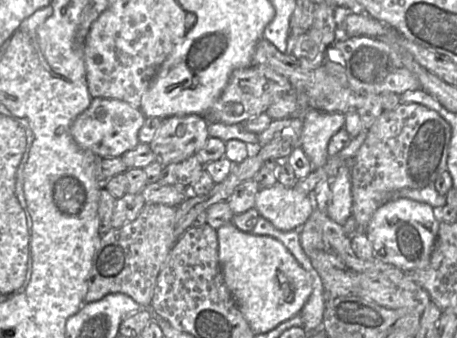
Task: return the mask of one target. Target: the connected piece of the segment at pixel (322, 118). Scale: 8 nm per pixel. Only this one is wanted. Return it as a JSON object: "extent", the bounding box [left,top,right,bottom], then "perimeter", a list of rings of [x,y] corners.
{"extent":[301,109,345,171],"perimeter":[[[308,109],[303,118],[301,147],[310,161],[311,171],[326,164],[329,158],[328,143],[344,123],[345,114]]]}

